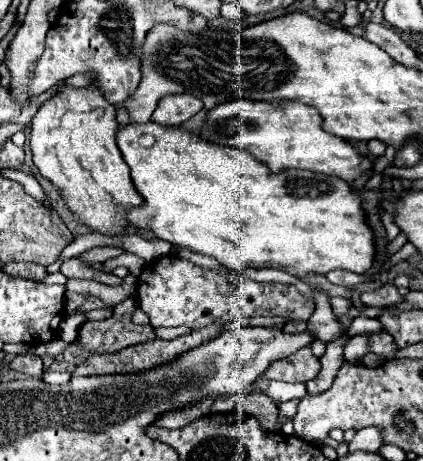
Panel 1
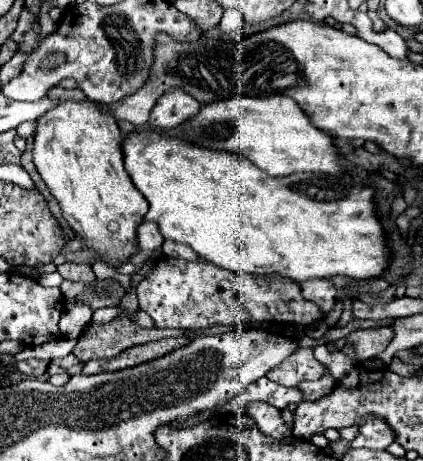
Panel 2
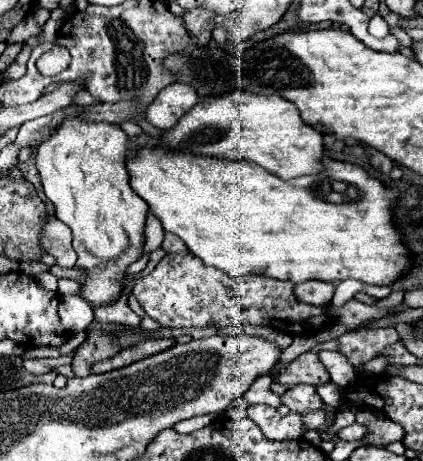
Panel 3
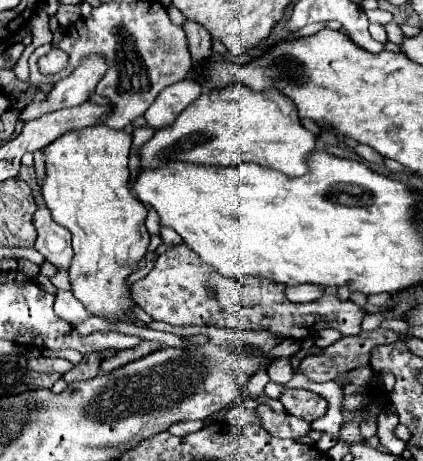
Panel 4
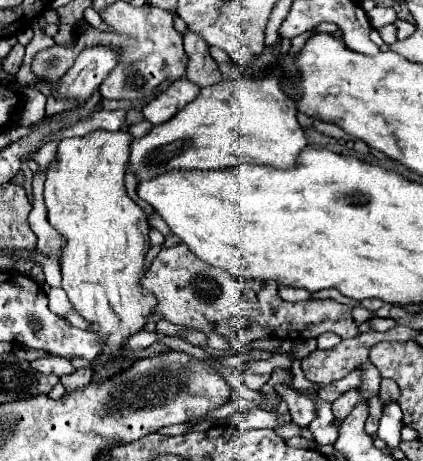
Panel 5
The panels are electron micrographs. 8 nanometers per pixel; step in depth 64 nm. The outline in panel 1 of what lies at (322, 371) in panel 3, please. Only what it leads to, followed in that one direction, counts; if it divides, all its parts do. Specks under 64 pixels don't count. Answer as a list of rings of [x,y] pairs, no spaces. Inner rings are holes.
[[[300,348],[284,360],[276,360],[264,372],[266,380],[282,382],[308,382],[320,372],[320,360],[312,354],[310,348]]]

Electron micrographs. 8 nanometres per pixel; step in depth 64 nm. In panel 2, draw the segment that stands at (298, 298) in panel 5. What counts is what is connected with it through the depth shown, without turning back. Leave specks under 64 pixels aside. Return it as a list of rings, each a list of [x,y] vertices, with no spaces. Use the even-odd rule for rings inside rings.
[[[308,280],[304,284],[300,284],[302,288],[302,294],[316,302],[316,304],[322,304],[322,302],[334,302],[336,300],[336,288],[330,280]]]

